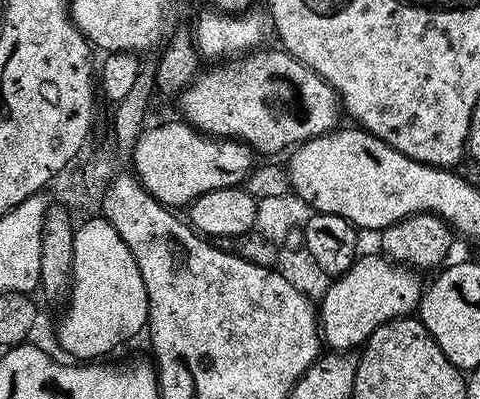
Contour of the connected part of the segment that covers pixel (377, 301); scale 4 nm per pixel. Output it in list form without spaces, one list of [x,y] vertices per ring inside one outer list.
[[[358,255],[353,265],[330,283],[333,285],[326,290],[321,304],[319,300],[319,328],[330,349],[360,349],[380,324],[410,315],[420,305],[423,284],[417,281],[418,273],[376,255]]]

